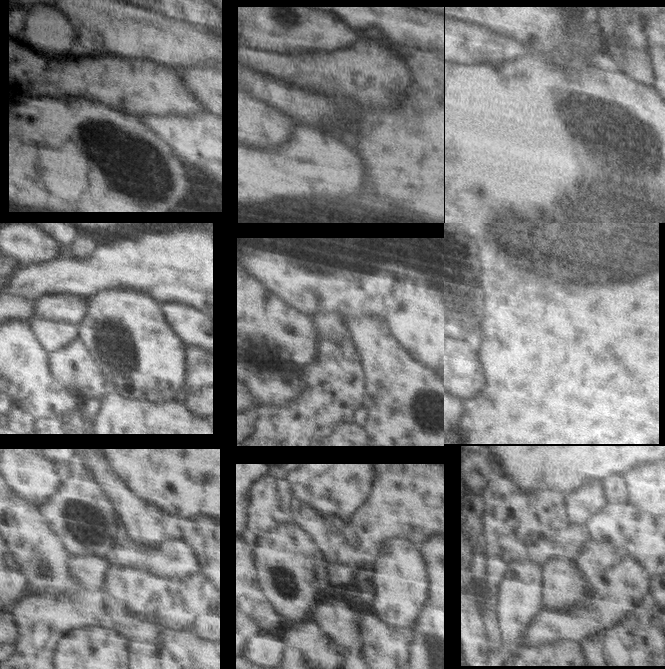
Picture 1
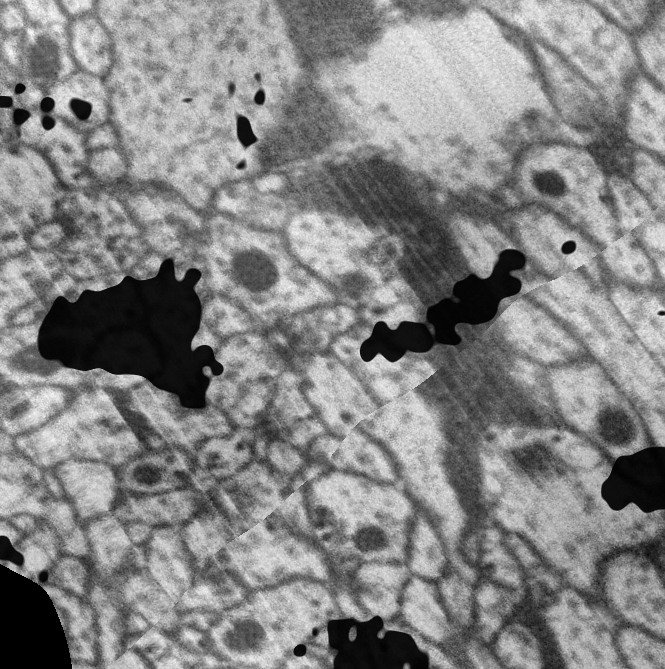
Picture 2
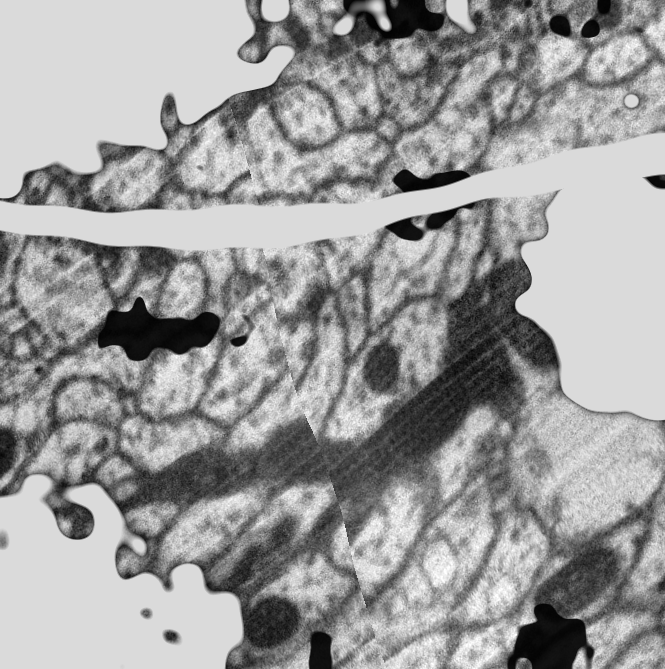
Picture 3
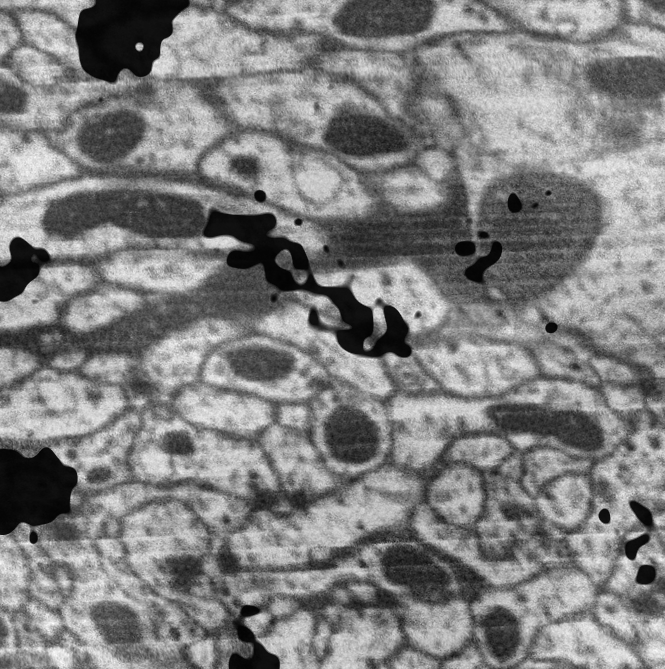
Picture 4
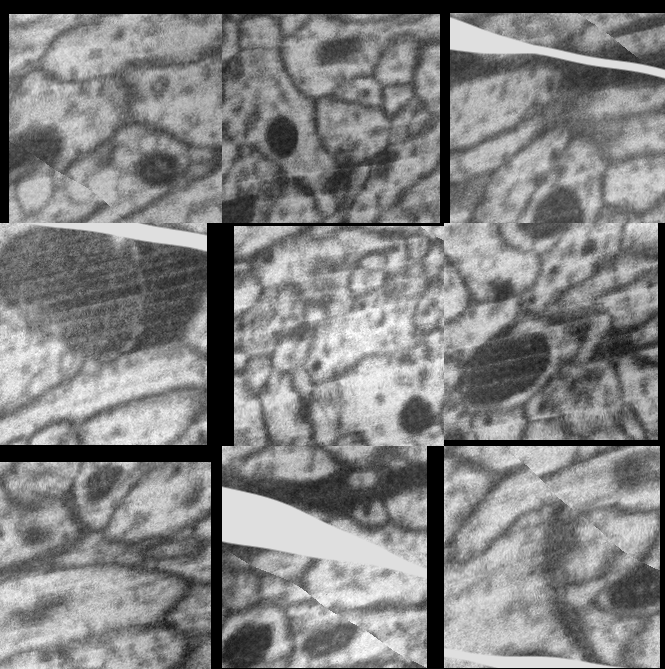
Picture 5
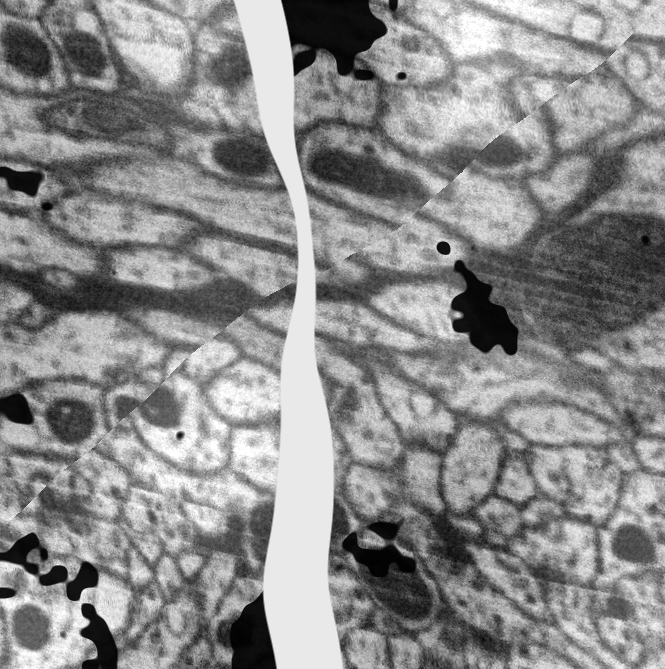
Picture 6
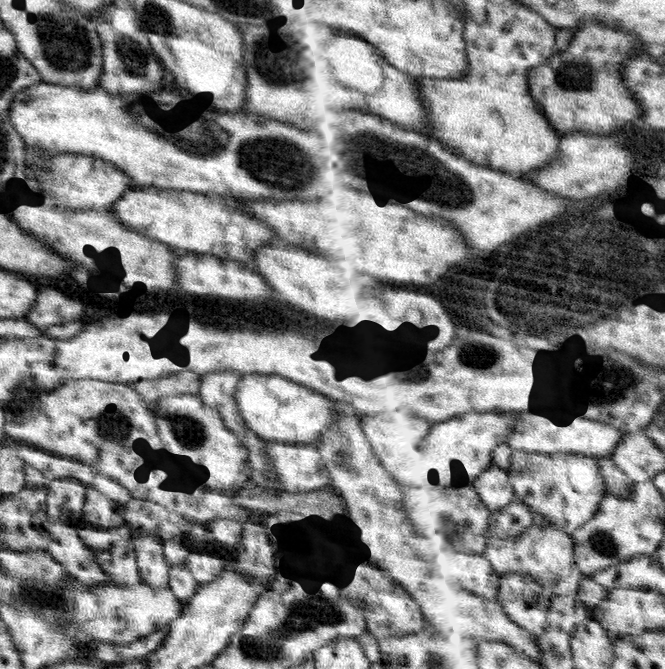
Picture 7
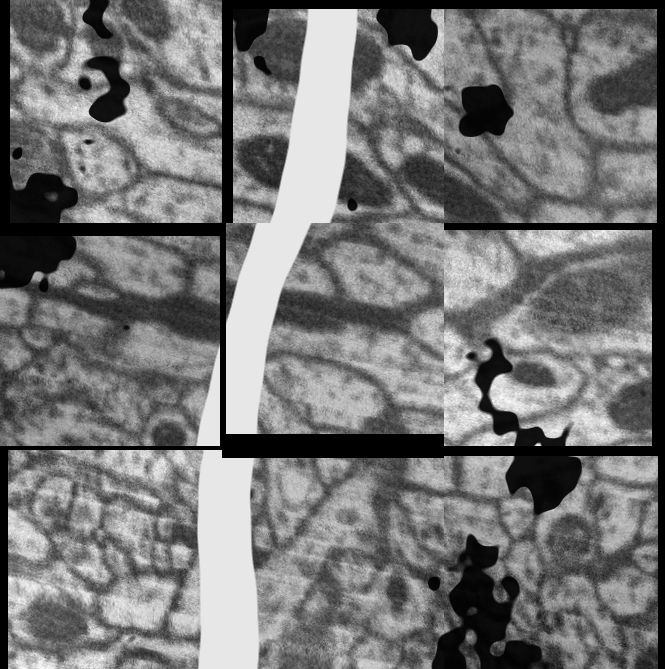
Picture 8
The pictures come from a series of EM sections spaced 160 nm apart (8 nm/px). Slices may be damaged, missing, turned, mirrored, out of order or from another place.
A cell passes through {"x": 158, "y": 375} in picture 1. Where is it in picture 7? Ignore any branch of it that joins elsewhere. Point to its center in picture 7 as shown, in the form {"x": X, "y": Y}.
{"x": 276, "y": 409}

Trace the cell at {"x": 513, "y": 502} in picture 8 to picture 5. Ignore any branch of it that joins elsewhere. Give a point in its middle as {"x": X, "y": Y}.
{"x": 397, "y": 64}

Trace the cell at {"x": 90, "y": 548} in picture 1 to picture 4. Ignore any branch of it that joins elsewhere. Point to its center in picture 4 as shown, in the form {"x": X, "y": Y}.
{"x": 165, "y": 541}

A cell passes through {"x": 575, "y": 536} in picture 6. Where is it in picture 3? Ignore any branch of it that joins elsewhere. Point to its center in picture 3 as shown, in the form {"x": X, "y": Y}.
{"x": 409, "y": 55}

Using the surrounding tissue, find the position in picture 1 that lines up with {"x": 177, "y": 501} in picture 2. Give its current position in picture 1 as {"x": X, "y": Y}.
{"x": 250, "y": 575}

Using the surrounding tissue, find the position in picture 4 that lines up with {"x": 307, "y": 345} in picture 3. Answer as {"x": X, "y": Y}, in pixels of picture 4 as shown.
{"x": 327, "y": 373}

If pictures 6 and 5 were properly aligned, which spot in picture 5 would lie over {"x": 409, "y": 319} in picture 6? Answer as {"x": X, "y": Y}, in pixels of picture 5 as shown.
{"x": 498, "y": 123}

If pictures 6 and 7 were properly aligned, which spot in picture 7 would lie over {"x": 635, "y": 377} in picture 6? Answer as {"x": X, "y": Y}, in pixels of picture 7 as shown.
{"x": 605, "y": 377}

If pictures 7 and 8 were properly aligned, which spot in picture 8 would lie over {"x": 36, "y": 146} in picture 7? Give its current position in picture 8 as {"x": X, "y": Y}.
{"x": 15, "y": 131}

